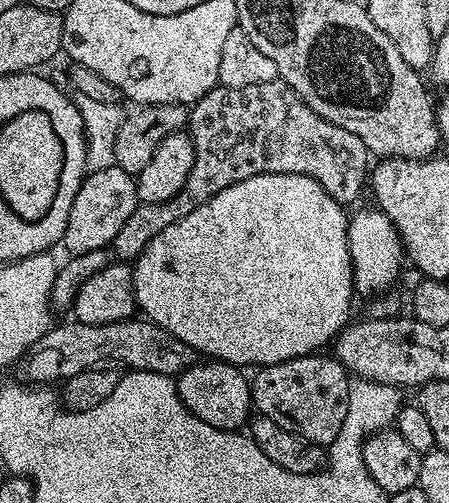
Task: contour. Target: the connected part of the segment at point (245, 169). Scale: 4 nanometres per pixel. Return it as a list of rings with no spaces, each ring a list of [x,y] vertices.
[[[283,80],[272,82],[256,82],[256,86],[236,86],[235,88],[223,88],[215,86],[204,98],[200,98],[188,112],[188,135],[194,144],[194,161],[192,162],[192,174],[188,174],[188,182],[168,202],[156,202],[155,204],[139,203],[136,210],[132,210],[128,222],[120,226],[120,234],[116,234],[112,245],[112,252],[119,261],[133,262],[137,260],[144,246],[160,234],[172,222],[180,222],[196,210],[196,206],[204,206],[208,198],[220,194],[220,190],[228,190],[236,182],[244,182],[244,178],[252,178],[256,174],[304,174],[311,176],[330,197],[343,206],[350,203],[361,194],[362,188],[368,184],[368,165],[372,157],[367,152],[364,142],[356,138],[356,134],[320,118],[316,110],[312,110]]]

